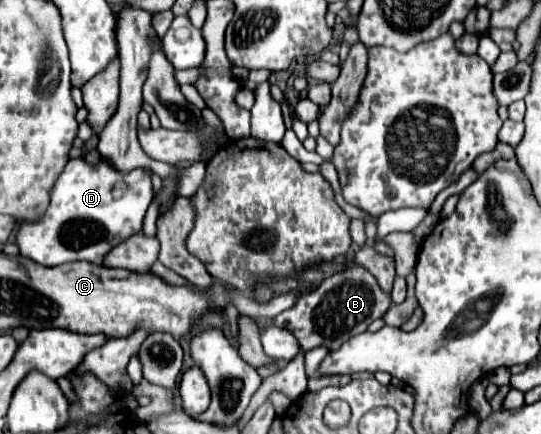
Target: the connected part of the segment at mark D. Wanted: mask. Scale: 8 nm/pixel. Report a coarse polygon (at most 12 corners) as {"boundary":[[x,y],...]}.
{"boundary":[[75,158],[17,246],[41,266],[103,264],[141,230],[143,168]]}

